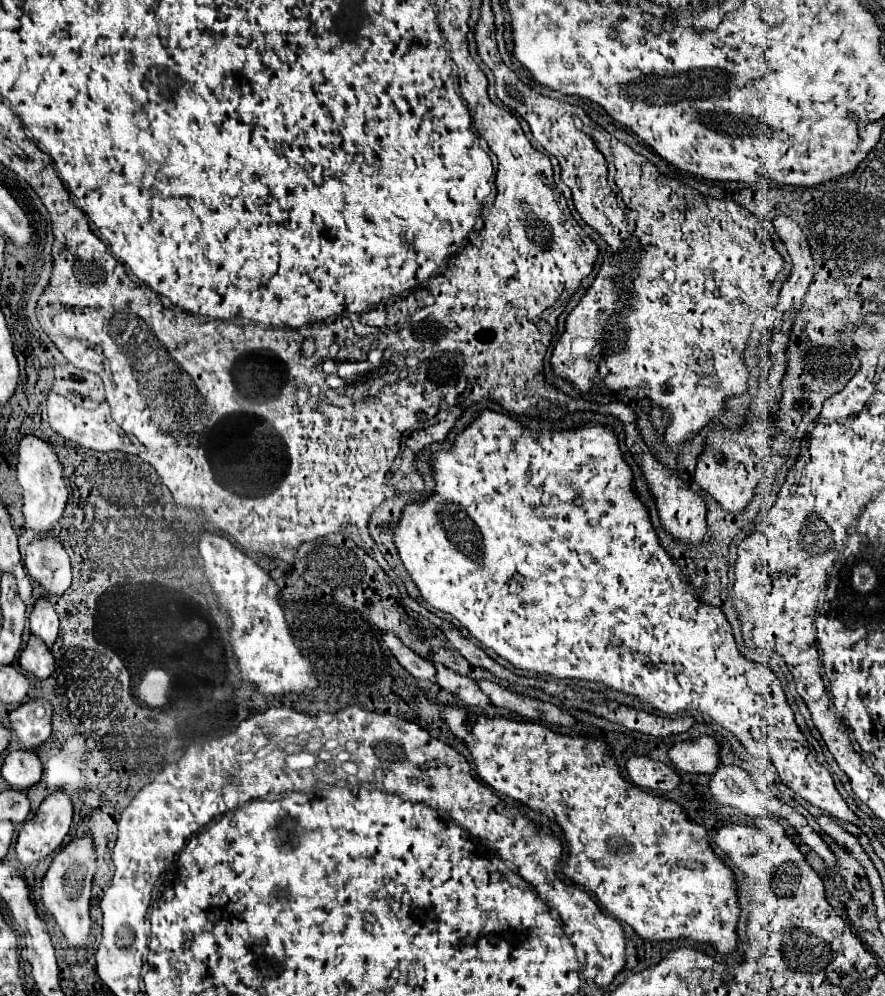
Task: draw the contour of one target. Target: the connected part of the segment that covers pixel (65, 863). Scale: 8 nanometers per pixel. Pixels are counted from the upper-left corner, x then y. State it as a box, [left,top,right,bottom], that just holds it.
[43,833,97,947]

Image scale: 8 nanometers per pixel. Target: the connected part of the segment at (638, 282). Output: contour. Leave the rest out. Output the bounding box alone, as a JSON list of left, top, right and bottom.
[495,67,783,447]

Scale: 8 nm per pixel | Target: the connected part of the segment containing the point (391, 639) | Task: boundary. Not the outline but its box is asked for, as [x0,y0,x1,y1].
[383,633,435,683]

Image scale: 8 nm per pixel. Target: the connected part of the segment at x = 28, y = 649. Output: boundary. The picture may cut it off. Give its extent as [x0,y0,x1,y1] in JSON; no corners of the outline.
[19,635,55,679]

